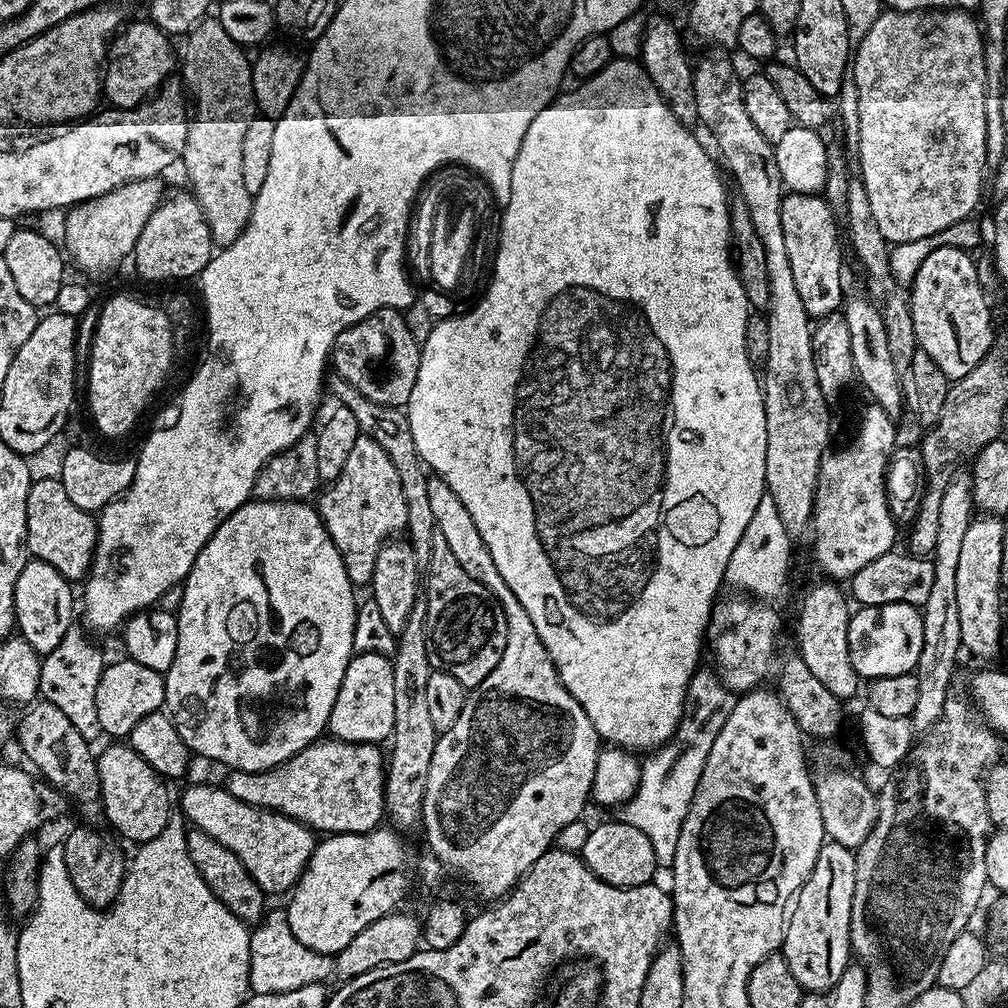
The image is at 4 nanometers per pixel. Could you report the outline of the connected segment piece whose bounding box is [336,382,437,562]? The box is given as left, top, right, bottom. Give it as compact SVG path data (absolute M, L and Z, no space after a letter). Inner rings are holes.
M340 382L336 392L340 395L339 403L348 408L350 414L354 414L361 433L374 438L374 442L378 442L378 446L382 446L382 450L390 454L390 462L394 462L394 470L398 470L398 482L402 482L402 494L406 498L407 543L411 544L414 554L421 562L427 562L434 550L434 534L437 532L428 489L430 472L418 454L414 434L410 434L407 411L400 408L387 408L378 402L370 402L370 398L366 398L358 390L351 388L347 382Z

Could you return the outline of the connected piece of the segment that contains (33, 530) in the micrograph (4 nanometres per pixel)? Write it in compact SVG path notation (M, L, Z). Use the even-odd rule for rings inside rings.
M58 478L33 479L26 502L26 538L29 553L42 562L50 562L62 578L80 582L92 571L92 556L96 552L96 526L93 513L82 510L70 502L70 494Z

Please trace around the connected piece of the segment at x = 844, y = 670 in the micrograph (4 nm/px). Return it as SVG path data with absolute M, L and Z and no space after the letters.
M836 582L816 584L804 596L800 604L800 617L796 620L796 636L800 642L798 654L810 666L810 674L830 690L830 694L840 697L841 701L848 699L862 688L862 678L854 670L850 662L850 600L840 593L841 585Z

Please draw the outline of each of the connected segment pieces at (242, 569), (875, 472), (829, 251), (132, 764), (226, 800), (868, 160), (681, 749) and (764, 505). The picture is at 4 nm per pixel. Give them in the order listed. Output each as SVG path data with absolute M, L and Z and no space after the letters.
M249 499L248 503L234 510L234 514L227 516L218 526L218 530L214 530L212 537L202 546L198 558L194 558L194 566L183 582L184 593L180 611L175 613L178 622L178 650L174 650L174 662L170 662L170 670L164 673L166 712L171 716L182 742L186 742L189 753L196 755L197 752L208 760L217 760L218 763L225 764L225 769L228 770L268 772L286 763L308 744L321 739L328 727L330 710L334 710L334 702L338 698L346 666L354 655L357 589L346 574L342 554L338 546L334 546L324 525L324 519L320 517L319 511L310 505L311 503L303 500Z
M869 403L868 409L860 416L860 425L856 428L856 437L849 442L845 448L840 448L829 451L822 458L820 463L820 477L818 478L818 486L816 487L816 498L814 500L814 510L812 511L812 523L810 525L810 537L812 536L812 556L816 559L816 564L825 572L825 577L831 578L836 582L848 582L851 581L854 574L858 574L858 570L862 570L862 566L866 566L866 562L874 562L874 558L882 558L882 554L893 551L894 545L892 544L896 540L896 531L898 531L898 525L892 519L891 512L888 509L887 502L887 490L885 488L885 476L888 472L888 463L892 457L893 452L898 447L898 441L896 441L896 423L897 421L890 415L886 414L886 410L882 410L878 405Z
M789 191L782 202L782 234L786 237L786 254L790 258L790 270L794 273L794 283L798 286L798 295L802 297L802 306L806 306L809 317L823 318L835 313L841 307L842 301L845 299L846 291L842 286L842 250L840 248L840 238L838 236L838 219L837 213L834 211L831 203L823 195L810 193L798 193Z
M112 742L109 748L99 749L96 769L100 779L100 806L103 819L117 832L121 841L133 840L139 846L150 842L152 836L162 834L174 816L174 800L168 797L169 785L152 769L127 742Z
M192 784L181 794L180 800L178 796L178 808L184 811L183 819L191 827L200 828L226 850L233 851L265 894L291 893L318 843L308 825L281 812L238 802L238 798L222 786L216 785L215 788L212 784Z
M895 10L881 11L878 22L874 22L874 26L870 26L866 38L862 38L862 42L855 45L854 55L850 60L850 76L857 83L858 88L858 126L861 127L861 144L858 163L860 170L858 176L864 180L866 195L870 200L870 209L873 210L874 219L878 222L878 229L885 236L886 240L896 246L905 246L904 244L912 244L915 240L924 240L934 238L942 230L946 230L951 224L957 224L959 220L967 220L973 215L972 211L980 204L980 195L983 194L984 188L986 192L986 182L984 186L984 168L989 167L988 151L986 150L986 66L983 65L983 42L981 40L981 25L978 23L977 17L968 10L940 10L935 13L936 16L931 20L931 15L924 12L898 12Z
M719 675L693 676L688 686L688 699L684 709L684 719L680 721L675 736L655 754L643 757L640 769L640 784L636 795L623 805L622 818L630 826L638 826L650 844L654 846L654 856L661 869L671 869L674 852L678 850L678 836L686 822L686 814L692 805L702 770L710 758L714 738L726 726L730 710L734 710L738 696Z
M765 494L758 502L758 510L754 510L754 518L750 518L750 526L746 526L742 538L738 538L734 554L730 554L730 562L724 571L725 581L736 587L733 589L757 601L775 601L775 596L788 584L788 567L792 564L792 544L793 537L788 535L786 526L782 526L782 518L778 518L778 506L774 506L774 498Z

